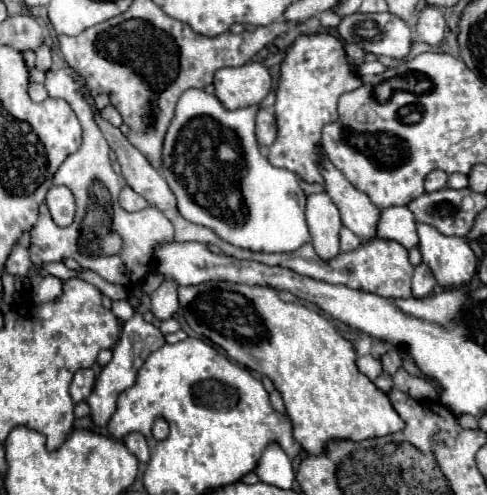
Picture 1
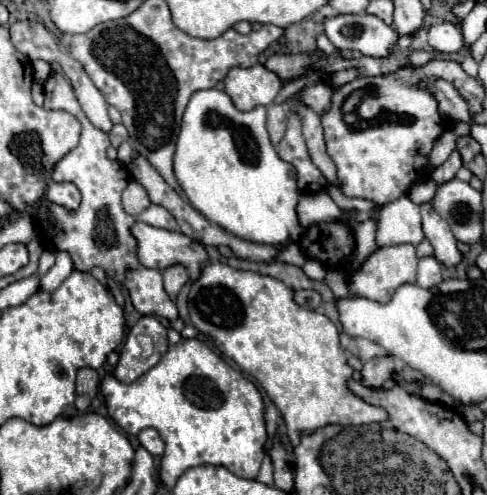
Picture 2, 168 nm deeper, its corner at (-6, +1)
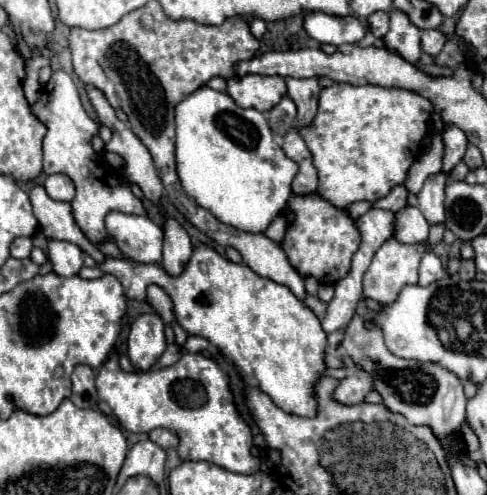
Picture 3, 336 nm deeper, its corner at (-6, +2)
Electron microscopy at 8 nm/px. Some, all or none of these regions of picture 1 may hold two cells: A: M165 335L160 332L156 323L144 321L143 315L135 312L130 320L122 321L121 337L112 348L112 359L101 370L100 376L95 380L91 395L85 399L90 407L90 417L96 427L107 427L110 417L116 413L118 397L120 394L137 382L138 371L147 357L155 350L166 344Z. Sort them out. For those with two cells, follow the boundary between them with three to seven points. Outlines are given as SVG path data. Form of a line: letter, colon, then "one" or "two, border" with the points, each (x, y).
A: one

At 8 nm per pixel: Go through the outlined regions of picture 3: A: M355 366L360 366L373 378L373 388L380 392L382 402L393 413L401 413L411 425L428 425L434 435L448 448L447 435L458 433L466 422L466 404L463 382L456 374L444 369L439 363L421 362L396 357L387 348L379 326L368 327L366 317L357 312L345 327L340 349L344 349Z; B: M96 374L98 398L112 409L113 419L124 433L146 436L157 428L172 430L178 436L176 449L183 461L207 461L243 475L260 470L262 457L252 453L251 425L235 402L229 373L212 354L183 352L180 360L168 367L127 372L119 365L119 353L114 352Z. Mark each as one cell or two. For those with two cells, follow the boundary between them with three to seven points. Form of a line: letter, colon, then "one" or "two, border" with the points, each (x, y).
A: one
B: one

